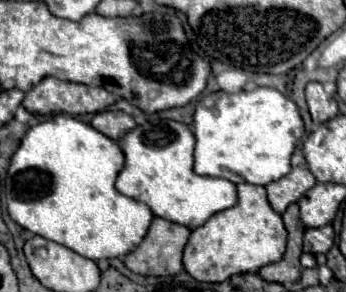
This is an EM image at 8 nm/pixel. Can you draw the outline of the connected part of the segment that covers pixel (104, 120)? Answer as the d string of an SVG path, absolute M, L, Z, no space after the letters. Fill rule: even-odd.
M105 110L105 112L99 112L93 116L91 120L91 126L97 128L99 132L103 132L105 136L109 136L111 140L121 140L129 130L133 130L137 124L135 120L125 114L125 112L113 112L113 110Z

